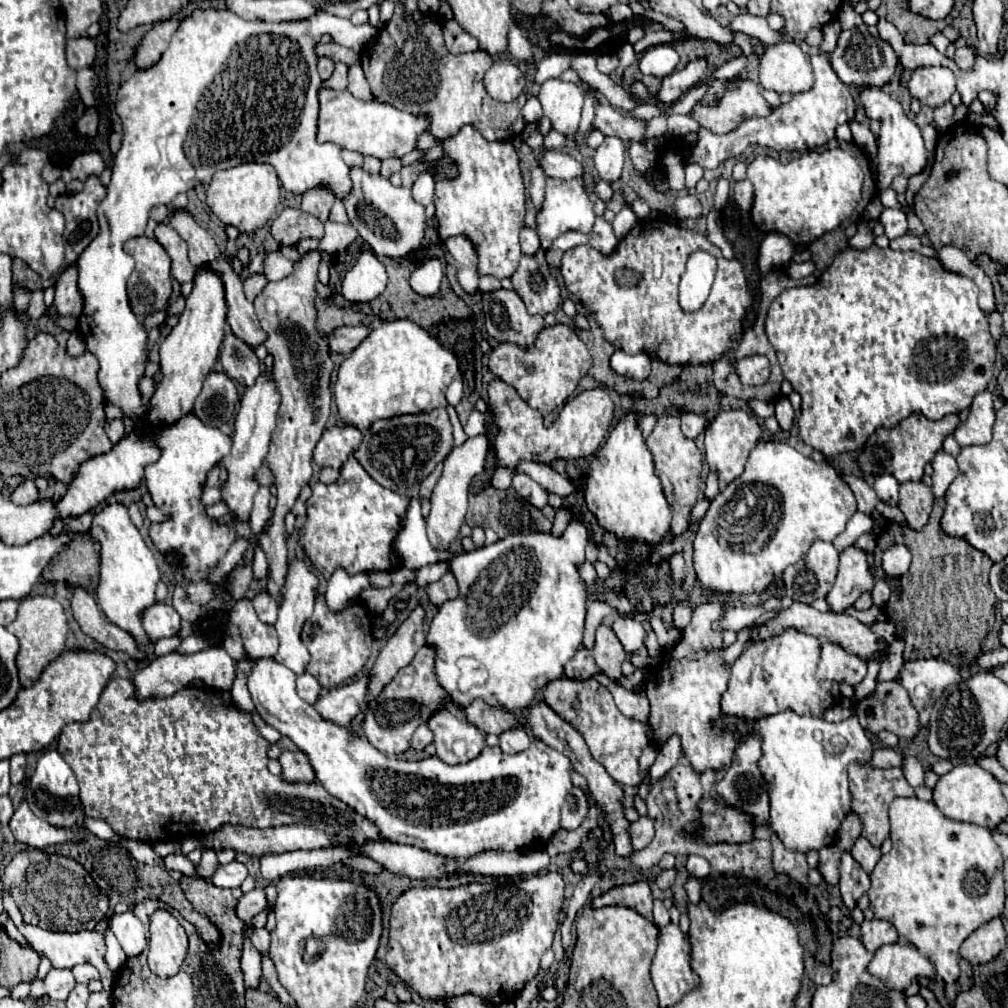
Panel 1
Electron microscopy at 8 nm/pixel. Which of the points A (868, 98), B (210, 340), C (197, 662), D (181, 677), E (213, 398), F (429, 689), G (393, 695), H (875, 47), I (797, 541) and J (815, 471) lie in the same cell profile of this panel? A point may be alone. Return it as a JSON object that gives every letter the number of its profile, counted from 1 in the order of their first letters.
{"A":1,"B":2,"C":3,"D":3,"E":4,"F":5,"G":5,"H":6,"I":7,"J":7}

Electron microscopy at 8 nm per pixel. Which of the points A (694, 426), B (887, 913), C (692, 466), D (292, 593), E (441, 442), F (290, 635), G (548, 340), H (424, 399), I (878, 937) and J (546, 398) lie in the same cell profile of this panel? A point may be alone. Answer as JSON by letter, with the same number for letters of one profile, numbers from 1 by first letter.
{"A":1,"B":2,"C":3,"D":4,"E":5,"F":4,"G":6,"H":7,"I":8,"J":6}

